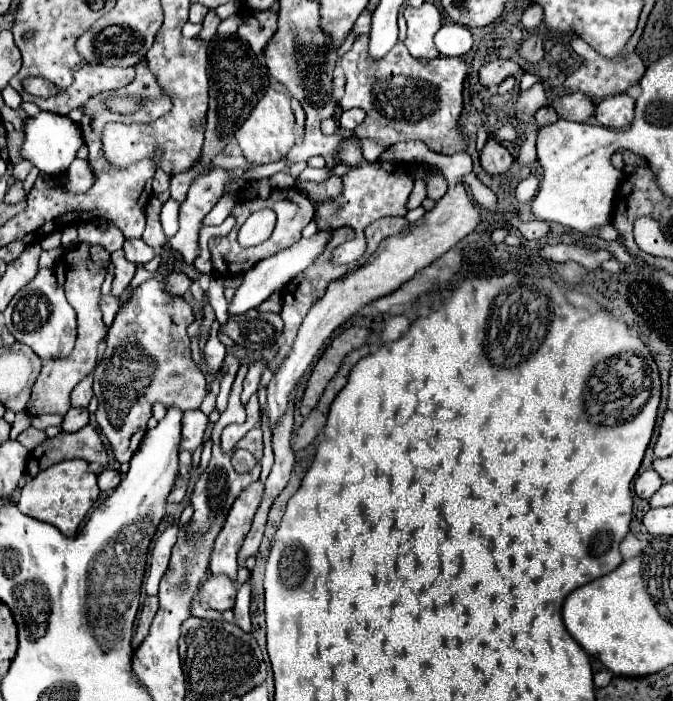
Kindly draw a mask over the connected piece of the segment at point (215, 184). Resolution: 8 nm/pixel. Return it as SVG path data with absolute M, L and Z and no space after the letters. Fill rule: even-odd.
M213 168L208 173L197 177L189 188L187 200L179 210L179 232L169 240L171 248L181 248L181 256L185 262L193 262L199 254L197 238L203 228L201 220L211 212L211 208L223 196L223 188L229 183L230 172L223 168Z

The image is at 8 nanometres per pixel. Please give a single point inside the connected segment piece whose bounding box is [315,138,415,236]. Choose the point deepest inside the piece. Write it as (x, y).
(371, 190)

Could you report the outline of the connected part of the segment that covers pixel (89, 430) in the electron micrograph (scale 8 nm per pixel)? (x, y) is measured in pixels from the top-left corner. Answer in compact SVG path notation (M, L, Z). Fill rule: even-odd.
M85 426L75 434L59 432L55 438L47 438L43 444L31 450L27 460L27 472L31 476L37 476L37 472L71 458L81 458L107 466L107 452L103 448L99 432L93 426Z

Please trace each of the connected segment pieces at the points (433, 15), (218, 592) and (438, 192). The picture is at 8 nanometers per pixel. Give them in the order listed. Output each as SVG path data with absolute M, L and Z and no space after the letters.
M423 2L421 8L405 8L407 20L407 38L405 46L415 58L435 58L439 52L435 50L433 36L441 28L441 12L433 2Z
M223 574L209 576L205 580L205 584L199 588L199 598L205 604L209 604L209 608L219 610L219 612L233 608L235 594L237 594L237 590L235 590L233 582Z
M439 172L431 174L427 178L427 198L439 200L445 192L447 192L447 180L443 178L443 174L439 174Z

